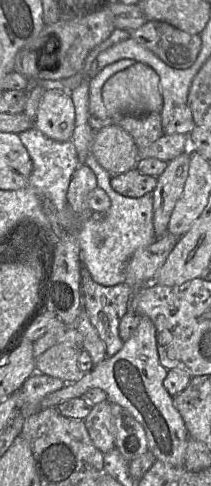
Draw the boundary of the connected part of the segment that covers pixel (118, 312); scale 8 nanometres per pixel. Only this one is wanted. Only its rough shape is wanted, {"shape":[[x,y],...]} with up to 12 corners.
{"shape":[[81,262],[82,306],[106,345],[123,347],[119,323],[133,288],[96,283]]}

